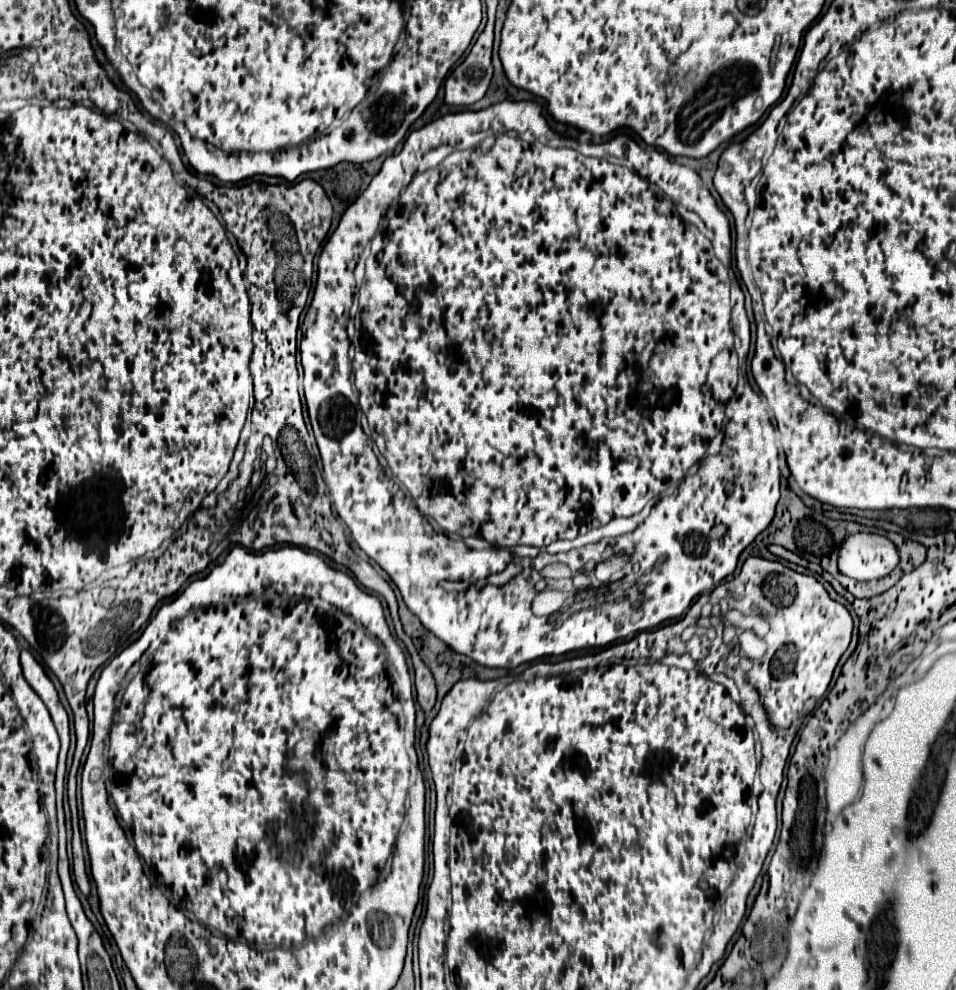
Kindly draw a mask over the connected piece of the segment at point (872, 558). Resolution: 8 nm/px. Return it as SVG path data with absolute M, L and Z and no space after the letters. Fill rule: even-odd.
M853 533L839 545L839 571L855 581L887 577L899 565L895 543L879 533Z

